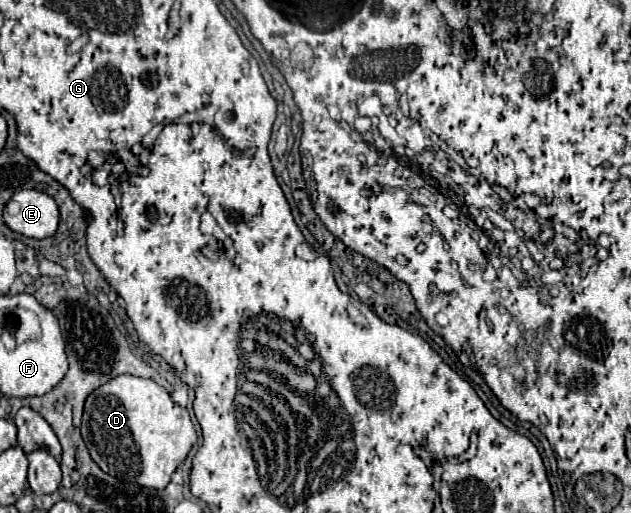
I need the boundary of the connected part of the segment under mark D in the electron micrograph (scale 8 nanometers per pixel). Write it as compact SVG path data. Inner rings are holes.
M118 375L88 395L80 433L92 459L104 473L110 473L120 481L138 483L150 489L164 489L170 483L170 475L186 459L188 451L198 441L198 433L190 421L188 411L174 403L168 391L156 381L134 375Z

